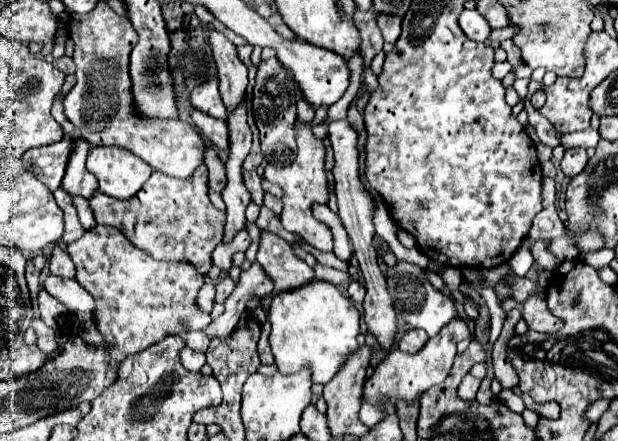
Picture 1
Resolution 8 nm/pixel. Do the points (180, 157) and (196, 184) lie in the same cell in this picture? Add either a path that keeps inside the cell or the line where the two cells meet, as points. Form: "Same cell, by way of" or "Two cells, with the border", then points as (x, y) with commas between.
Two cells, with the border (154, 172), (161, 172), (165, 175), (168, 175), (169, 177), (184, 179), (191, 177), (191, 175), (201, 165), (204, 164)

